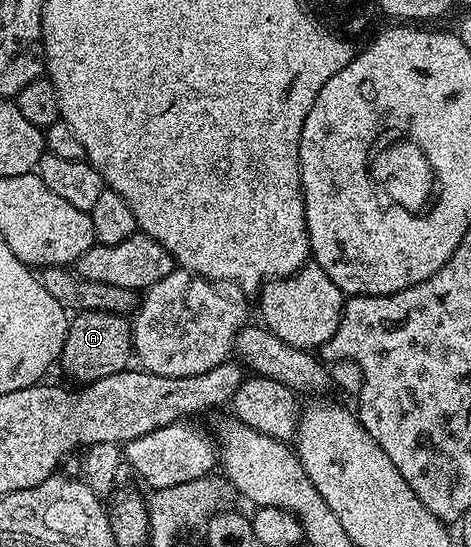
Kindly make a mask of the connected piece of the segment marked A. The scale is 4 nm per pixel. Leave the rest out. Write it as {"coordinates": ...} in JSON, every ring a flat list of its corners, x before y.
{"coordinates":[[80,311,68,322,68,334,60,352,59,364,79,383,106,379,129,368,134,361,132,327,122,313]]}

